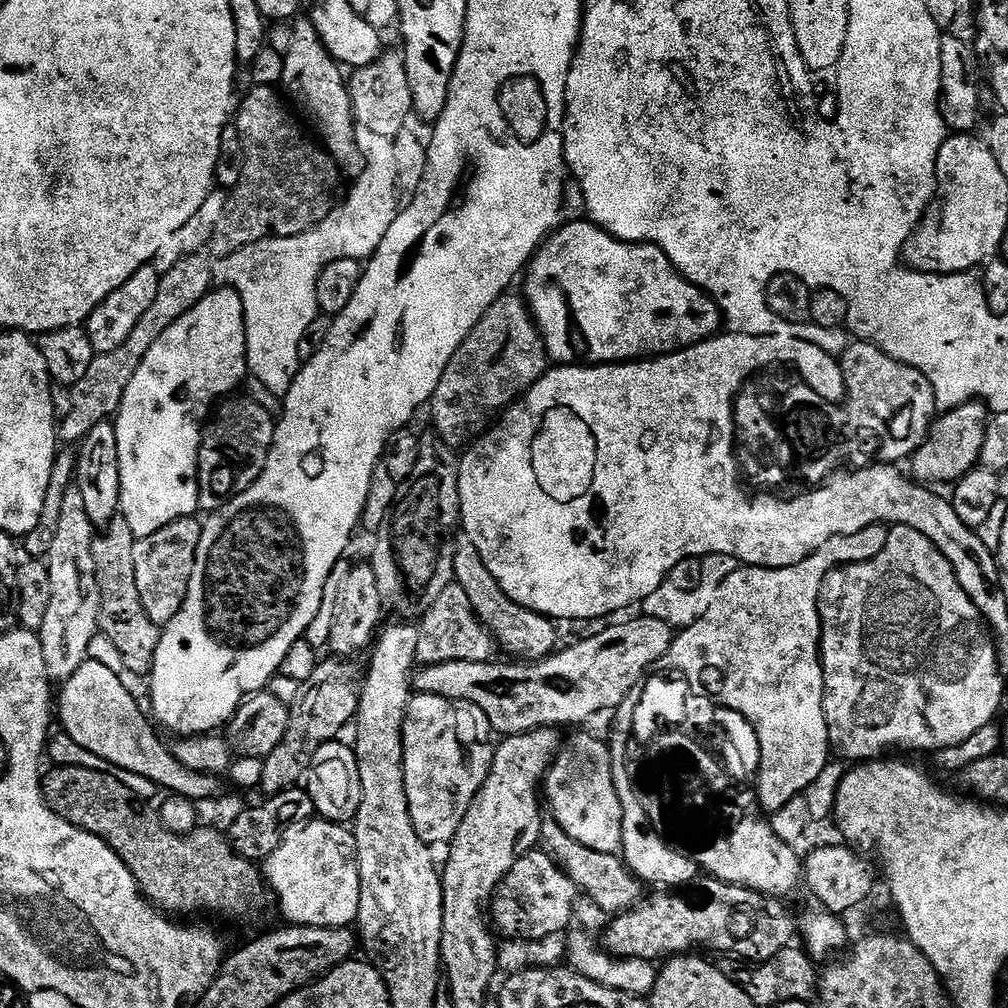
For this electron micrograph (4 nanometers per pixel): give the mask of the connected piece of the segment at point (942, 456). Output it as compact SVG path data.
M983 402L958 405L949 412L937 415L924 445L910 458L910 464L916 467L915 479L932 486L948 483L951 485L971 472L980 464L980 451L986 438L989 419L990 409Z

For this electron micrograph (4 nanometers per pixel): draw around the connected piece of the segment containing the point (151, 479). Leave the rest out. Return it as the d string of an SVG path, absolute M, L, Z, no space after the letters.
M227 286L213 287L200 299L198 306L182 314L182 318L178 318L178 322L174 322L174 326L170 326L154 346L150 346L146 358L142 358L138 366L138 374L130 378L130 386L126 386L120 410L114 417L120 467L119 513L129 522L137 538L154 534L175 520L197 515L200 508L198 454L202 425L213 405L231 397L235 393L232 391L236 387L239 389L248 375L242 298Z

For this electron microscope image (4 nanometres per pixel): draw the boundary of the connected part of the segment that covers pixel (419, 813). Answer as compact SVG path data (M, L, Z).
M416 694L408 701L402 746L406 802L410 806L414 830L426 845L447 845L454 834L458 834L458 826L462 826L462 818L466 818L466 810L470 810L474 798L488 777L494 751L494 733L490 718L486 718L486 714L482 714L482 710L478 710L478 706L473 704L447 700L444 696Z

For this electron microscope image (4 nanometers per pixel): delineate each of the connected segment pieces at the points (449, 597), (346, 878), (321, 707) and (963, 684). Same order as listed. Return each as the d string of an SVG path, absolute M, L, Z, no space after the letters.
M453 582L438 594L434 606L424 613L419 625L420 641L416 659L421 665L435 666L450 662L489 662L493 659L494 641L482 621L474 614L466 590Z
M313 818L292 828L282 838L278 850L263 861L262 875L267 887L280 899L280 912L287 923L301 928L347 928L356 924L360 901L360 875L356 857L356 833L351 827Z
M321 659L314 674L303 681L300 694L290 708L292 717L290 726L286 726L286 738L282 738L278 746L274 746L269 756L263 757L262 778L258 788L259 791L264 791L265 797L277 796L287 788L297 787L307 777L314 762L314 754L318 754L324 744L333 743L339 737L336 735L347 724L349 727L355 721L365 673L356 672L352 662L331 659Z
M901 524L889 527L886 546L882 546L882 554L866 562L849 564L831 572L822 582L822 590L818 598L818 614L820 615L820 662L824 665L824 713L828 727L828 742L835 751L837 748L841 752L840 756L845 761L867 762L873 758L880 758L887 753L884 752L887 748L913 748L916 752L933 754L943 748L966 742L972 734L997 719L996 711L1004 700L1006 676L1000 671L992 630L982 618L982 614L978 614L978 606L970 602L966 590L958 586L958 578L954 578L954 570L950 562L936 549L934 542L918 534L918 530L910 530L910 526Z

